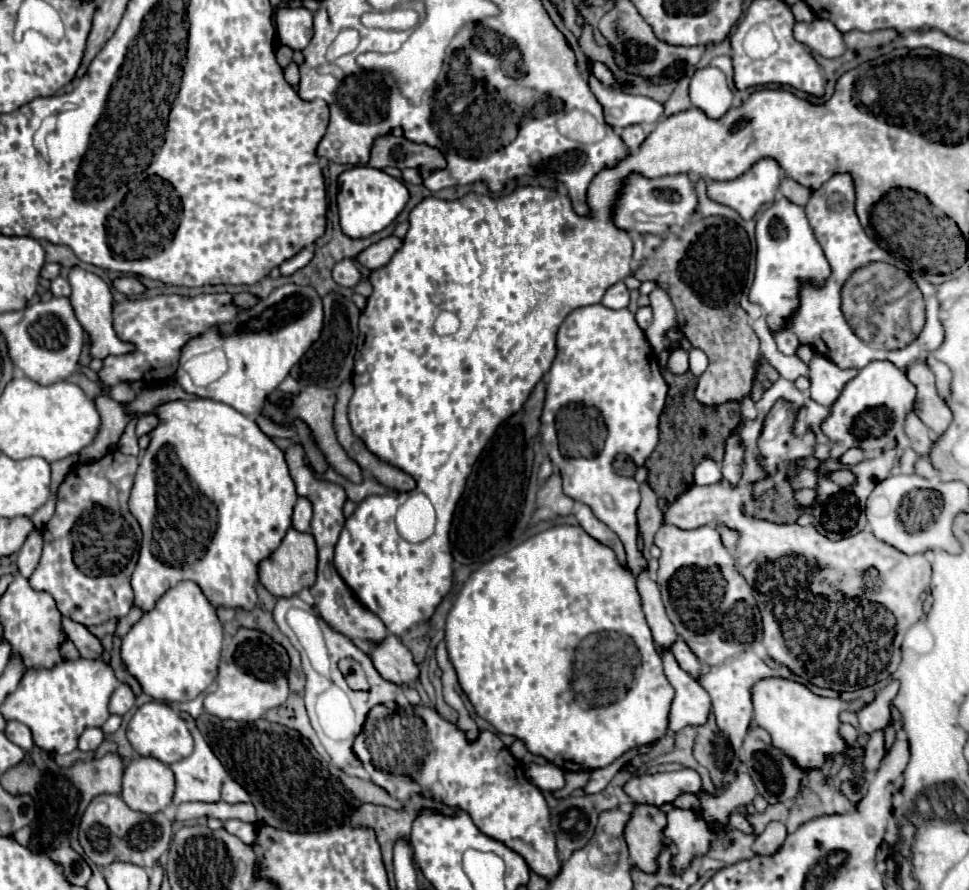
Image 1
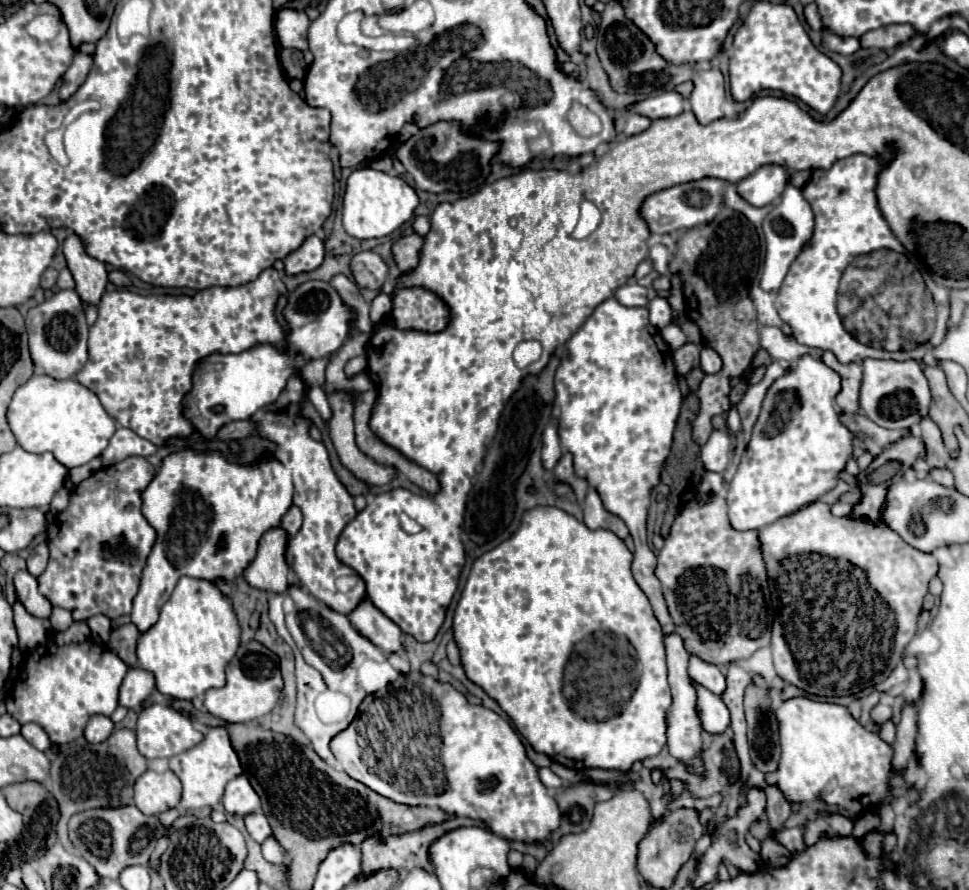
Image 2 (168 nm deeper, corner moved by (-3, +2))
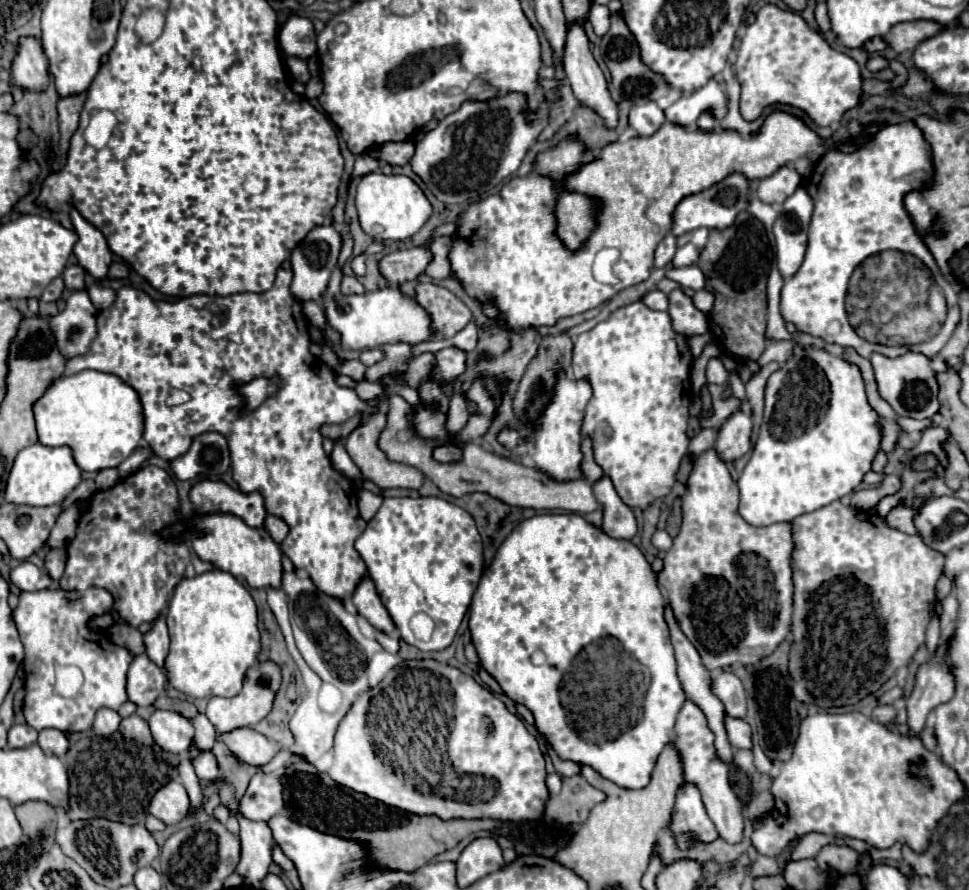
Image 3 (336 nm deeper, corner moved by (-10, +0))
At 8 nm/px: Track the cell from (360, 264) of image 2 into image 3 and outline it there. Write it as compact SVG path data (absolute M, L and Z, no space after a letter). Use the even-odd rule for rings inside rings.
M428 248L398 250L392 254L386 254L378 262L378 268L390 284L402 284L402 282L414 280L418 274L422 274L430 258L432 258L432 254L428 252Z

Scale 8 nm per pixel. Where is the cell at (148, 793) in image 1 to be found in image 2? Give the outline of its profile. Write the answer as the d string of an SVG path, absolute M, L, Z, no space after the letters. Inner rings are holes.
M147 770L135 782L135 804L143 814L157 816L169 808L175 808L181 800L181 782L167 770L157 774Z

